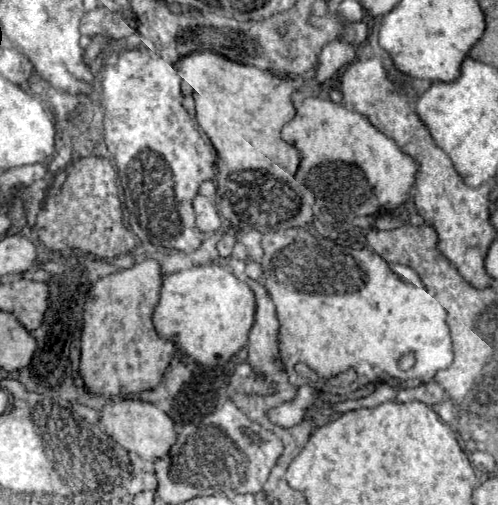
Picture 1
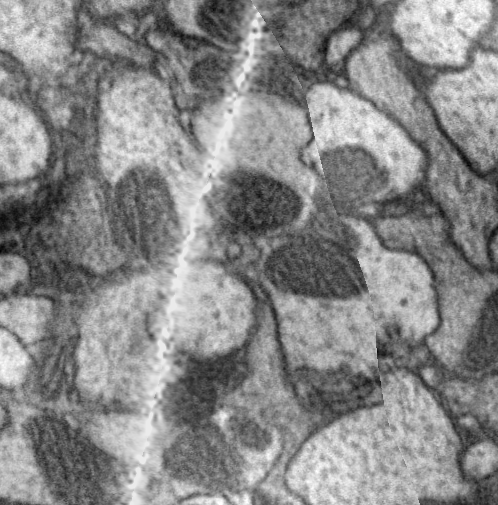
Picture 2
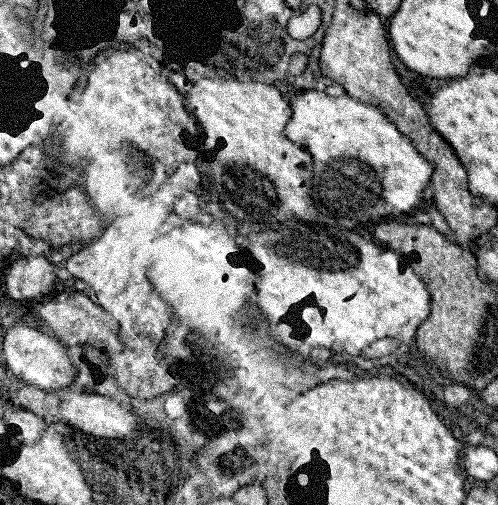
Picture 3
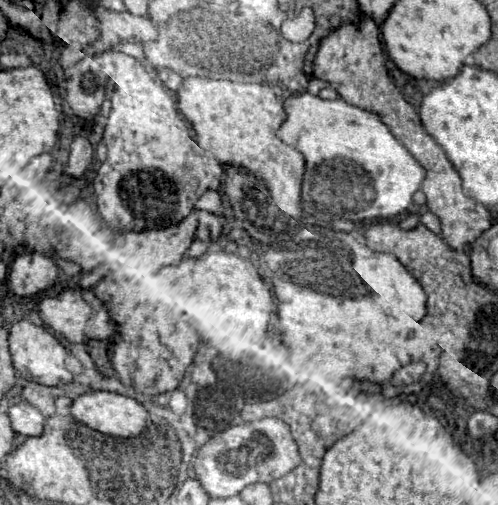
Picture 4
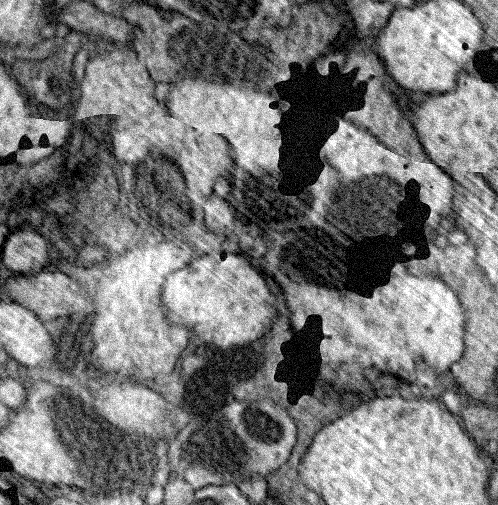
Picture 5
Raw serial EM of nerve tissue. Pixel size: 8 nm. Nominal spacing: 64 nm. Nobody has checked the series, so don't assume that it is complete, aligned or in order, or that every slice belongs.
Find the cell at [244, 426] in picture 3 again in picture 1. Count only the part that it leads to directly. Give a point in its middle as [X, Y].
[227, 456]

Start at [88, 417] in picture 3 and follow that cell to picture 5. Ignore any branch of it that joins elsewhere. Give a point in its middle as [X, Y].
[139, 410]

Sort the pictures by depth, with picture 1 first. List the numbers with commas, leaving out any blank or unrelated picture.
1, 2, 5, 4, 3

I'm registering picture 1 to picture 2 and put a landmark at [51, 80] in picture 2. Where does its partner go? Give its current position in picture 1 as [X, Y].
[58, 66]

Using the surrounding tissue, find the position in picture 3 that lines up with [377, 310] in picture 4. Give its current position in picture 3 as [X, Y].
[353, 282]

